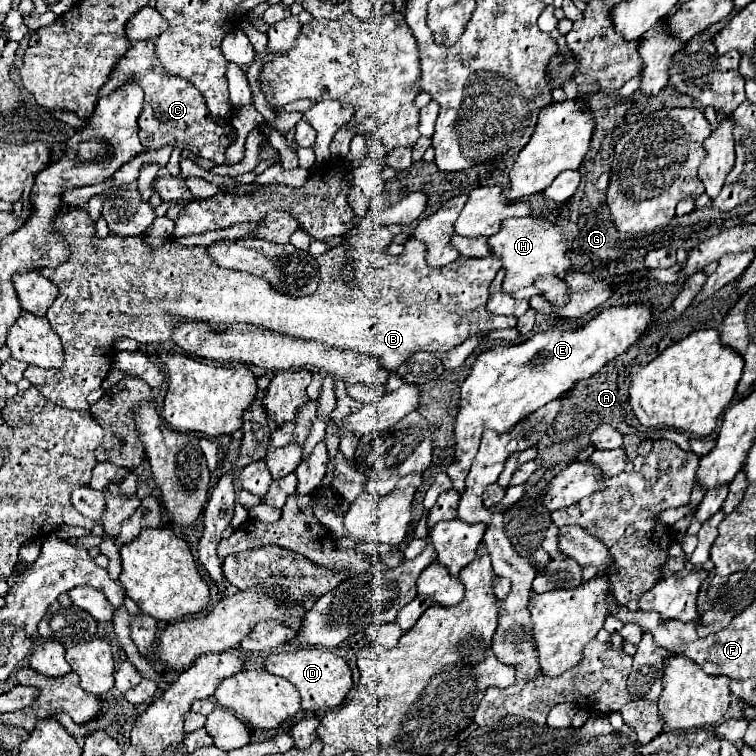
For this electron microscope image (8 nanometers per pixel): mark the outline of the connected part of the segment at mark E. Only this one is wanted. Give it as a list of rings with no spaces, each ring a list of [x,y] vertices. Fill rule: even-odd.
[[[633,302],[623,306],[603,308],[595,318],[579,328],[539,332],[511,346],[493,346],[477,356],[469,376],[461,384],[461,404],[455,422],[455,462],[447,468],[453,488],[463,494],[469,466],[477,454],[481,434],[491,428],[509,432],[529,412],[569,392],[579,380],[587,380],[601,366],[623,354],[653,320],[653,304]]]

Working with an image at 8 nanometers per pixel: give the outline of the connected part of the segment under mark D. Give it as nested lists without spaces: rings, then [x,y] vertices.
[[[301,648],[301,650],[269,654],[265,660],[265,670],[269,674],[287,678],[301,694],[301,708],[311,710],[311,712],[337,708],[353,686],[349,664],[341,656],[337,656],[325,648]]]

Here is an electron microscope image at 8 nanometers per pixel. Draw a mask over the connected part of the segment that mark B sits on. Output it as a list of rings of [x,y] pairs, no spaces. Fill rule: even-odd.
[[[83,208],[61,214],[55,222],[57,232],[65,236],[71,256],[69,262],[59,268],[43,268],[39,270],[45,278],[49,278],[57,288],[59,296],[53,306],[47,310],[47,320],[51,328],[59,334],[65,350],[65,364],[61,370],[45,370],[39,366],[29,365],[23,376],[39,388],[41,396],[69,410],[89,410],[87,396],[93,390],[101,388],[111,362],[113,362],[113,342],[119,336],[135,338],[137,342],[165,342],[173,332],[173,316],[187,320],[207,320],[215,326],[229,324],[257,324],[265,326],[273,332],[281,332],[301,340],[321,340],[329,346],[337,348],[353,348],[357,352],[379,356],[385,368],[393,372],[415,352],[447,352],[457,344],[463,344],[471,336],[487,334],[497,328],[515,326],[513,316],[495,316],[485,310],[489,300],[489,284],[501,270],[501,258],[491,254],[485,258],[461,258],[449,266],[431,268],[425,260],[427,246],[419,240],[409,240],[405,244],[403,256],[389,256],[383,252],[383,242],[391,242],[391,232],[387,228],[373,227],[364,220],[359,232],[351,234],[339,246],[331,248],[323,256],[317,258],[321,268],[321,284],[315,294],[309,296],[287,296],[269,286],[267,280],[253,276],[249,272],[237,272],[217,266],[209,254],[207,246],[181,246],[173,240],[167,240],[161,248],[151,250],[141,236],[119,238],[109,234],[107,238],[95,236],[95,224],[91,224],[87,212]],[[347,248],[351,250],[353,266],[353,284],[343,282],[343,272],[347,266]]]

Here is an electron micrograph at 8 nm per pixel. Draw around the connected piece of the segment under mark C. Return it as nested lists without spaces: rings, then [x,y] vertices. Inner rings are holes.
[[[143,40],[135,42],[125,56],[117,62],[109,80],[101,86],[99,98],[109,96],[127,82],[137,82],[145,92],[145,104],[139,114],[139,138],[145,150],[159,150],[165,144],[171,144],[179,150],[189,150],[201,158],[207,158],[215,164],[227,164],[225,150],[231,146],[231,134],[225,130],[225,120],[211,116],[203,94],[187,80],[171,76],[163,70],[155,54],[155,42]]]

